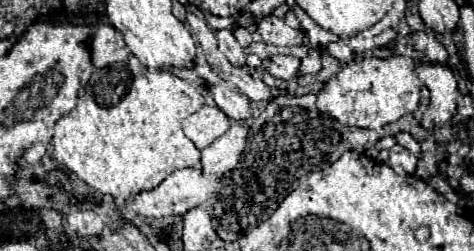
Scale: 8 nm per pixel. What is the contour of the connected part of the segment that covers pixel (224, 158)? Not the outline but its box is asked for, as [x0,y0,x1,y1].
[202,122,246,180]

